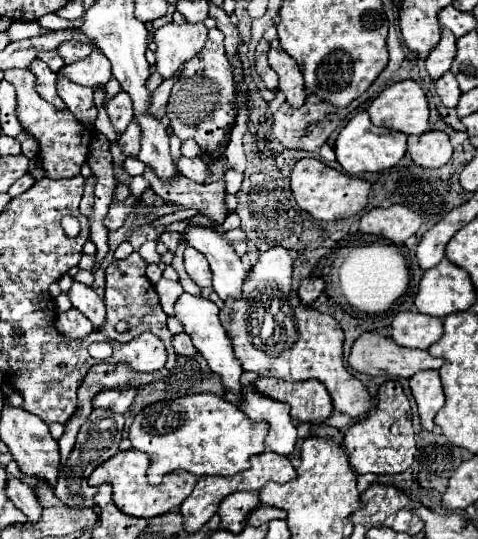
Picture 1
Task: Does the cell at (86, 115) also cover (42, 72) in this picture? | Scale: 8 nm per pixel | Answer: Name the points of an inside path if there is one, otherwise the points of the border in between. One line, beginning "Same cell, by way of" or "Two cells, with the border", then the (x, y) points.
Two cells, with the border (58, 77), (56, 83), (57, 94), (59, 94), (61, 100), (63, 100), (63, 102), (65, 103), (66, 109)

